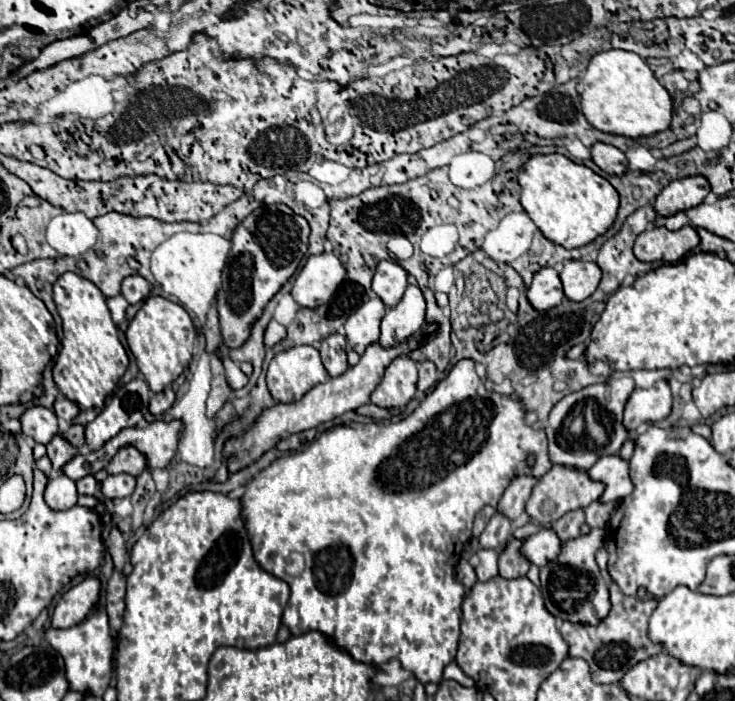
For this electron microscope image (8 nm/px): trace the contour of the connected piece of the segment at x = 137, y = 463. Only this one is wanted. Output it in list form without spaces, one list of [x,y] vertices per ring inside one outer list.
[[[125,446],[113,456],[113,460],[109,462],[109,466],[105,470],[107,470],[107,474],[125,472],[125,474],[131,474],[131,476],[139,476],[145,468],[147,468],[145,456],[137,448]]]

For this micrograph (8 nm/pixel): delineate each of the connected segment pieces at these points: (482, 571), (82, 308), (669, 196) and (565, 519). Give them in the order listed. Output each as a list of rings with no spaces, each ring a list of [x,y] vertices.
[[[479,550],[477,556],[479,556],[479,560],[481,560],[479,566],[475,568],[477,578],[479,578],[481,582],[487,582],[489,578],[497,576],[497,552],[495,552],[495,550]]]
[[[69,272],[53,284],[53,298],[63,320],[63,342],[53,366],[53,379],[61,394],[79,408],[101,408],[129,366],[127,352],[117,336],[107,300],[93,282]]]
[[[701,176],[673,180],[657,196],[653,210],[659,216],[673,216],[677,212],[689,210],[691,206],[699,206],[707,194],[709,194],[709,182],[705,182],[705,178]]]
[[[573,510],[573,512],[567,512],[565,516],[561,516],[553,524],[553,528],[559,534],[559,538],[563,542],[567,542],[567,540],[573,540],[573,538],[577,538],[581,534],[579,530],[581,530],[583,524],[585,524],[585,512],[583,510]]]

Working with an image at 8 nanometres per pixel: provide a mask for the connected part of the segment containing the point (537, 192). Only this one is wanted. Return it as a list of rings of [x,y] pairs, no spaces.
[[[561,154],[531,156],[517,178],[523,188],[521,206],[541,234],[563,248],[581,248],[593,242],[597,236],[605,234],[617,218],[617,190],[603,176]]]

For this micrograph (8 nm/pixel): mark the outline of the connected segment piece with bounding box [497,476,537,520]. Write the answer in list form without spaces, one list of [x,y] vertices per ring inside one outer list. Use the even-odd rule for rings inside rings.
[[[519,476],[515,478],[507,490],[503,492],[499,504],[497,504],[497,512],[501,512],[503,516],[507,516],[509,520],[515,520],[523,510],[525,510],[525,502],[529,500],[531,488],[535,486],[535,478],[531,476]]]

